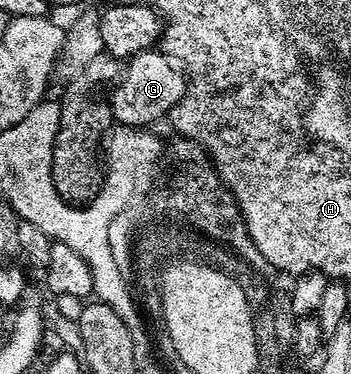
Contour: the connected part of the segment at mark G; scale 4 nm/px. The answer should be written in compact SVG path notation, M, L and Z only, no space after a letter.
M151 49L133 55L125 64L120 78L113 84L108 102L115 120L123 127L149 128L157 119L165 120L170 110L186 92L186 77L181 66L161 50Z

